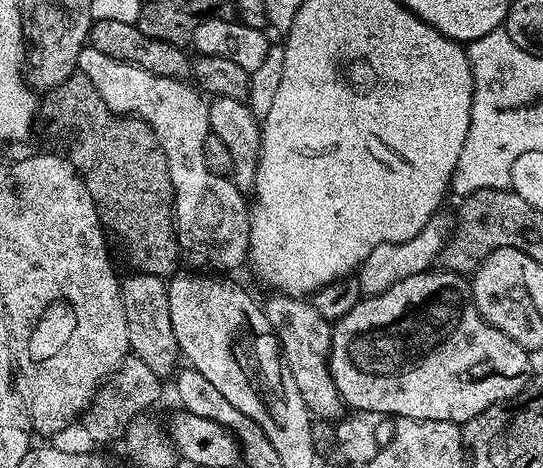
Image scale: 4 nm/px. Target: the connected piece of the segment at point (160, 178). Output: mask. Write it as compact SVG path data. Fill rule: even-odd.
M78 73L61 81L53 94L42 96L37 115L47 123L55 119L54 95L59 102L59 135L71 139L70 161L82 175L89 197L93 197L100 223L119 238L136 272L175 275L181 263L175 236L175 190L169 177L169 161L150 125L134 115L119 115L109 109L101 101L101 93L93 89L93 81Z

